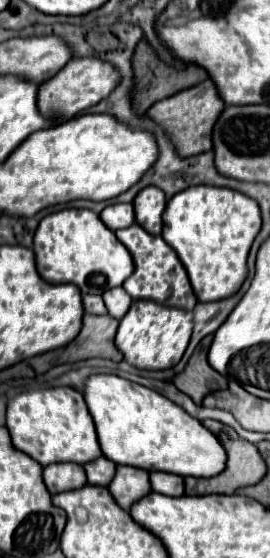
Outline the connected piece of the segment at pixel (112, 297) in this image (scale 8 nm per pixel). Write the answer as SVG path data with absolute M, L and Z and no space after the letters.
M121 286L107 290L103 294L103 300L105 300L105 306L107 306L109 316L113 316L117 320L121 320L127 314L129 306L131 306L131 296L127 296L127 292L123 292Z

